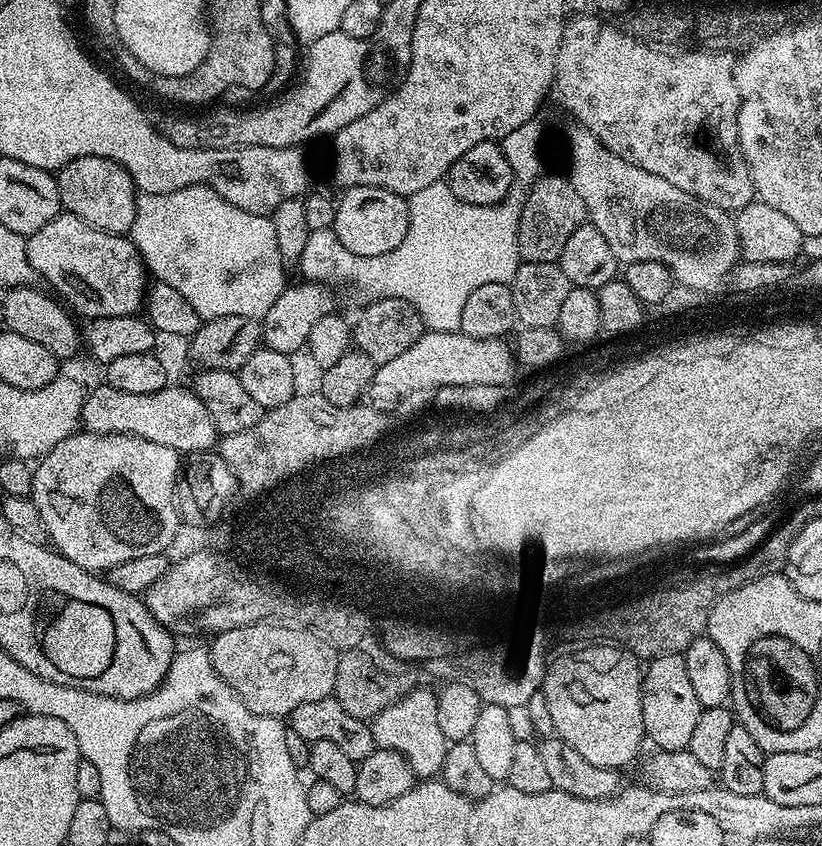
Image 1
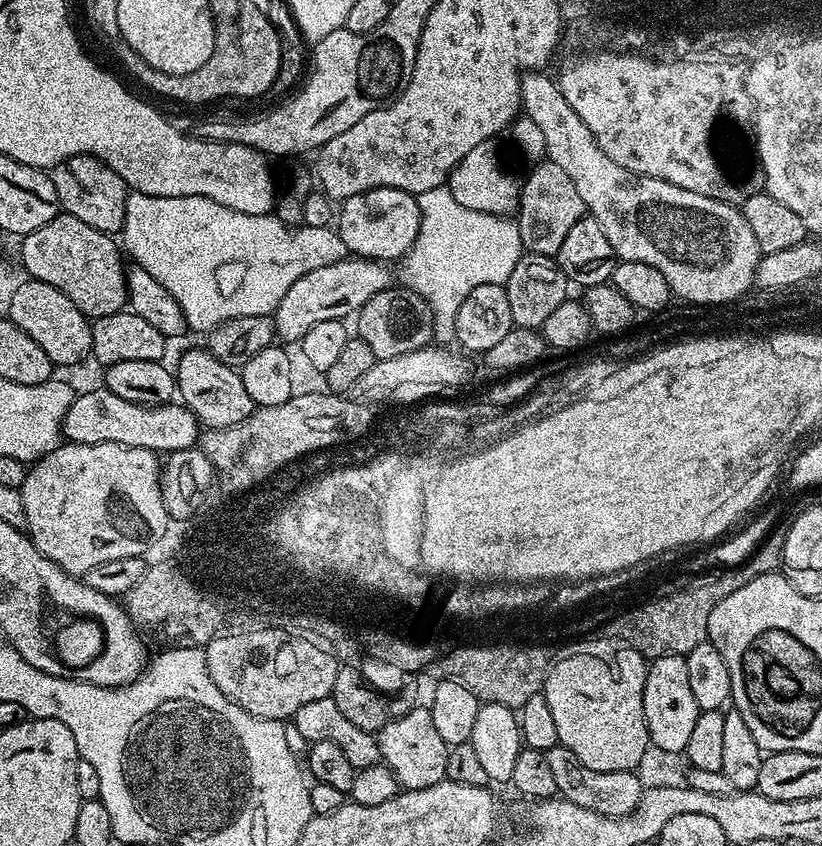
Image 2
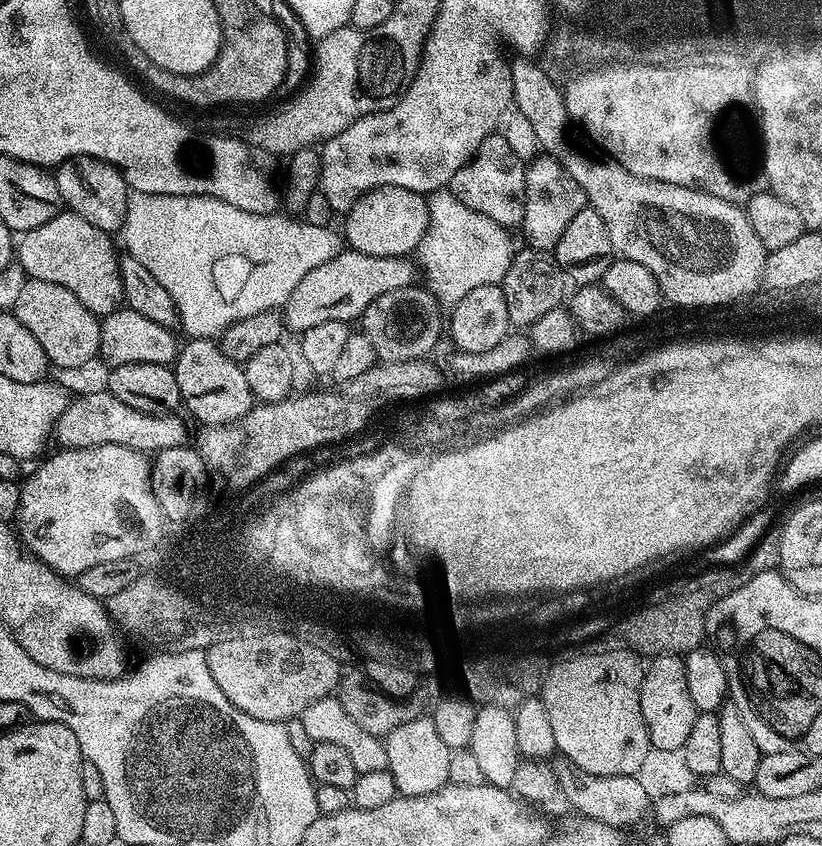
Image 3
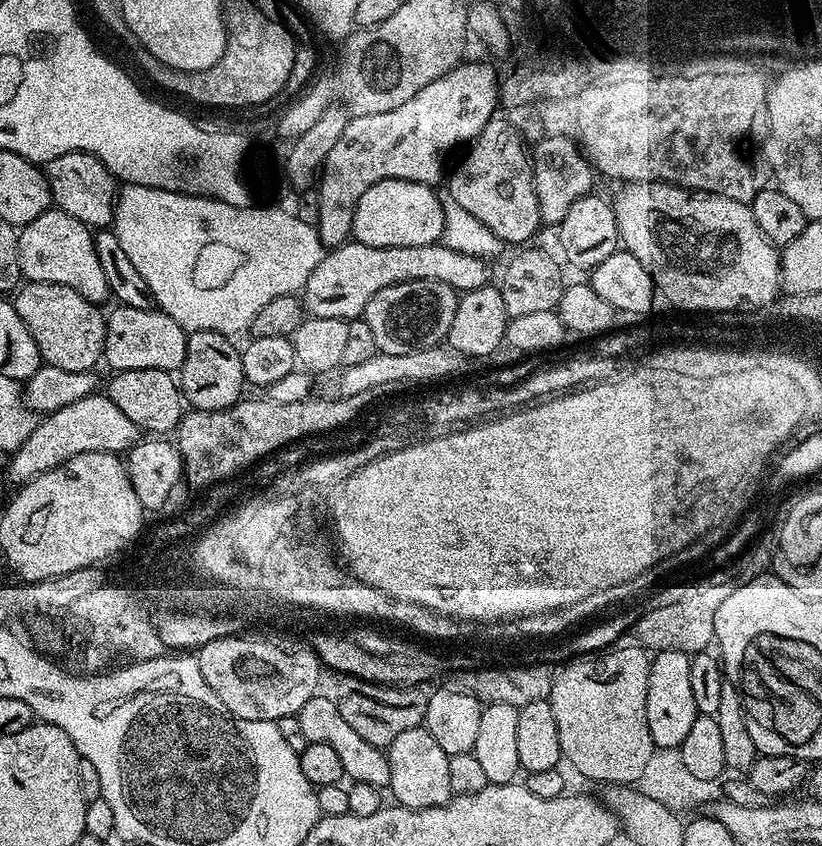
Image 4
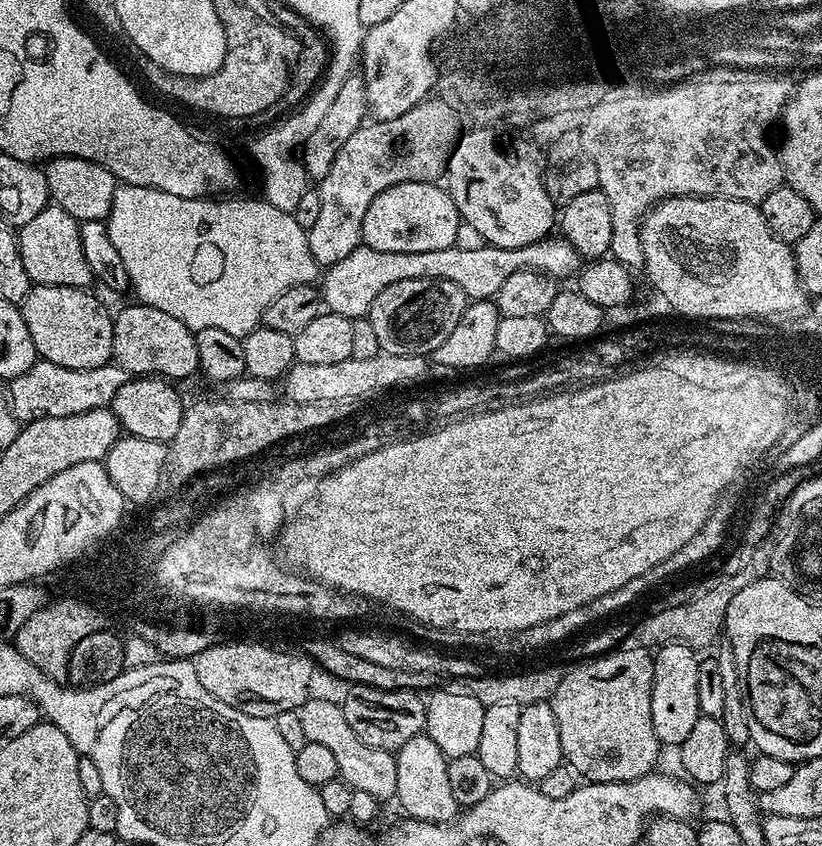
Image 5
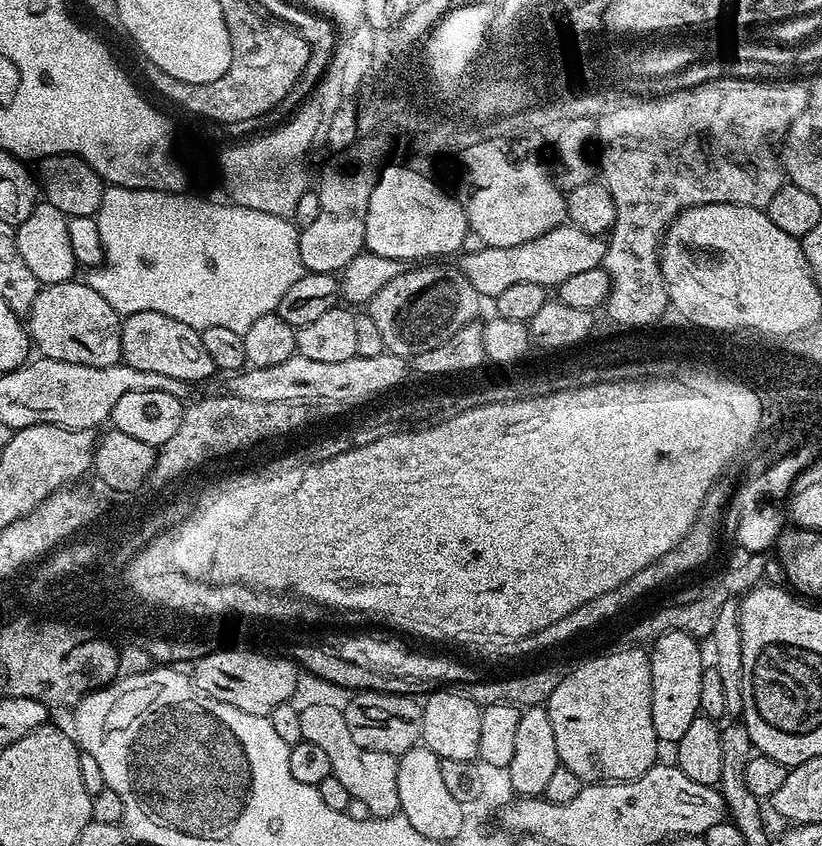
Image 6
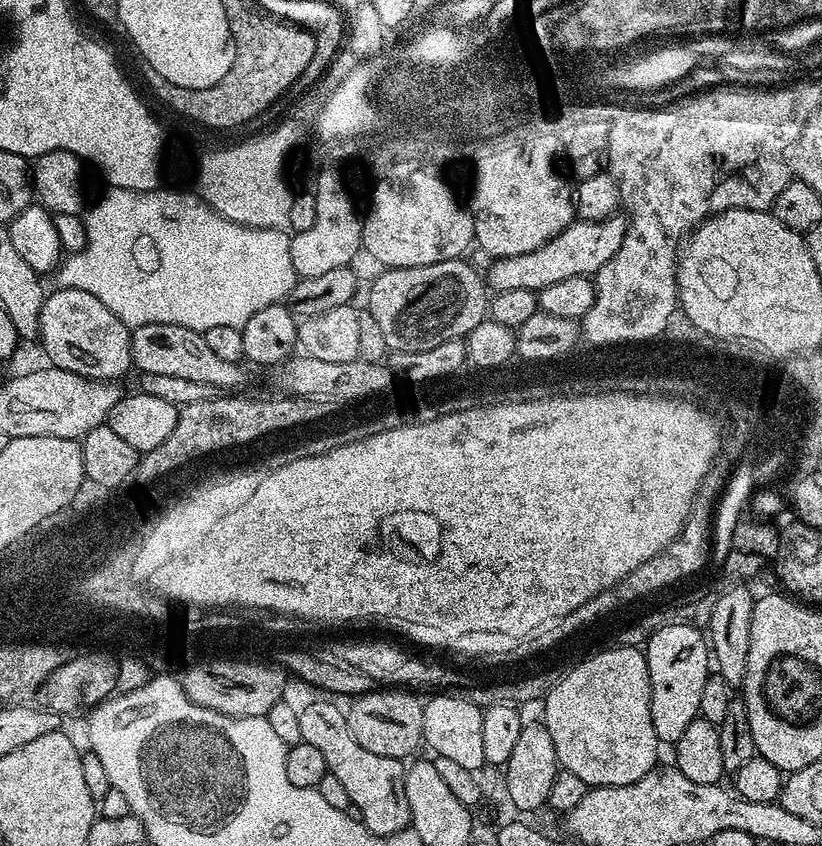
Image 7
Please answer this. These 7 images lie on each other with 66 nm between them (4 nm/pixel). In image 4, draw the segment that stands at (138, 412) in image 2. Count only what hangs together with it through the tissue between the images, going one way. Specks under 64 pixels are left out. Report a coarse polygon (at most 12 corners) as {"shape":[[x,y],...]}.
{"shape":[[107,394],[47,413],[11,453],[16,486],[78,454],[124,454],[140,427]]}

